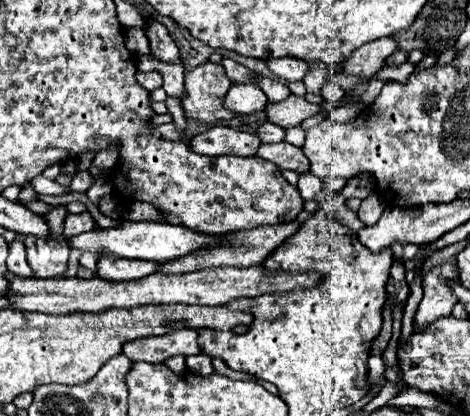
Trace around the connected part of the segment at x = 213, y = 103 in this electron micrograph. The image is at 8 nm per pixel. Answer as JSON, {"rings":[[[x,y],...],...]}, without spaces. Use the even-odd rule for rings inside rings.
{"rings":[[[200,64],[186,74],[182,110],[184,118],[194,124],[216,124],[230,120],[236,114],[224,106],[224,98],[232,82],[224,74],[222,64]]]}

